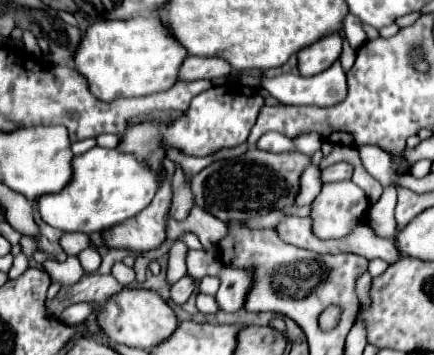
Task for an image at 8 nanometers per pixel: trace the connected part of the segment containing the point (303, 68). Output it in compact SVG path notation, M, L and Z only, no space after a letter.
M335 35L335 37L325 37L323 41L317 41L313 47L301 49L297 53L299 73L303 77L313 77L329 69L341 57L341 47L343 47L343 41L339 35Z

